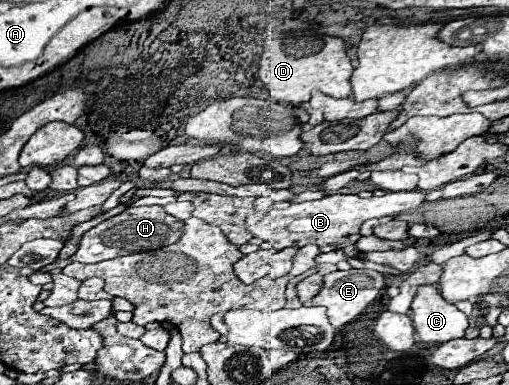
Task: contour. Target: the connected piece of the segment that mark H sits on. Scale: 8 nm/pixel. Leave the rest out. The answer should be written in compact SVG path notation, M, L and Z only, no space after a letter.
M141 206L141 208L127 208L121 214L103 220L95 228L83 234L79 250L71 256L73 262L83 264L95 264L117 256L127 256L133 252L145 252L145 250L157 250L167 244L173 244L181 236L183 222L169 216L163 206Z

